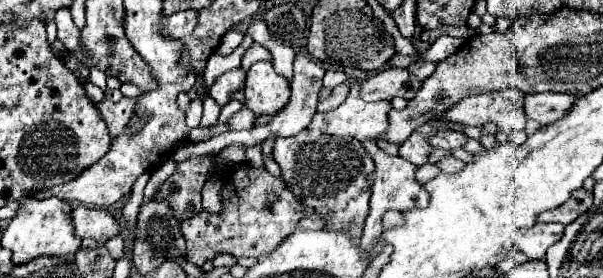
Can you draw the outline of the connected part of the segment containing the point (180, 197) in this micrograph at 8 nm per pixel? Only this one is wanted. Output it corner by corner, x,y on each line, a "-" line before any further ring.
190,159
176,165
176,171
172,177
168,177
158,193
156,199
166,199
178,221
188,219
196,215
202,209
202,187
206,183
206,173
210,171
210,159

